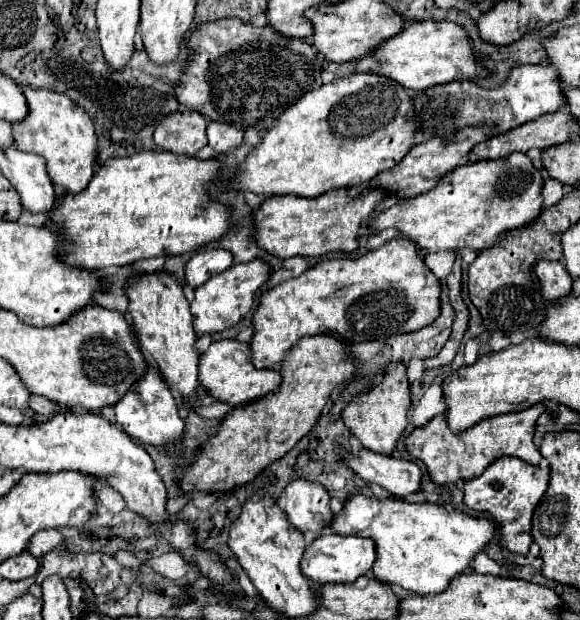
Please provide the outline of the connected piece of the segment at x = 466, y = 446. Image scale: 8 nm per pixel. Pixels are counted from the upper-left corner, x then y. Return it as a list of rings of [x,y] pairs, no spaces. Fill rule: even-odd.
[[[536,404],[528,410],[522,410],[518,414],[500,414],[482,420],[480,424],[472,426],[470,430],[462,434],[450,432],[446,426],[444,414],[438,414],[434,420],[430,420],[426,426],[416,428],[408,438],[406,438],[406,450],[412,458],[422,460],[428,466],[430,478],[434,484],[444,486],[444,484],[456,484],[458,478],[470,480],[480,476],[488,464],[502,456],[514,456],[522,458],[528,464],[538,464],[542,460],[538,448],[534,446],[534,426],[538,416],[544,412],[544,404]]]

